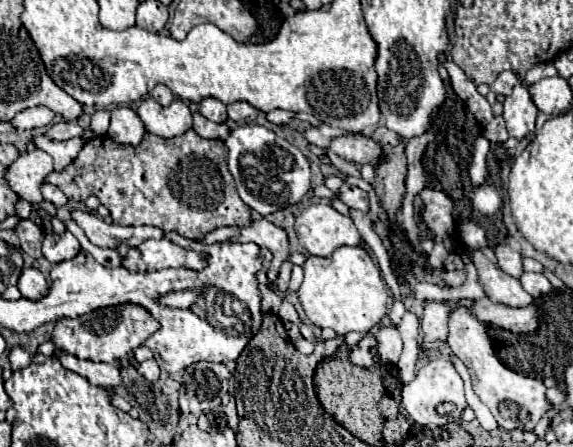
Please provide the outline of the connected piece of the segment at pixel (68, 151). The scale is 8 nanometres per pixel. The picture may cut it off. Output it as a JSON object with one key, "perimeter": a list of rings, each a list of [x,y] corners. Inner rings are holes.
{"perimeter":[[[37,135],[33,139],[35,147],[47,151],[55,159],[55,171],[63,171],[83,149],[83,139],[67,139],[67,141],[45,141],[45,135]]]}

